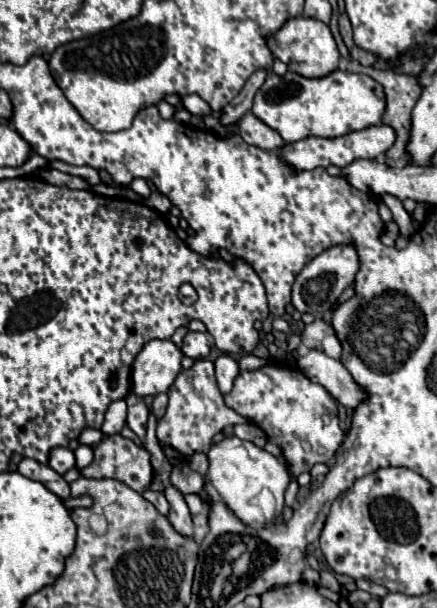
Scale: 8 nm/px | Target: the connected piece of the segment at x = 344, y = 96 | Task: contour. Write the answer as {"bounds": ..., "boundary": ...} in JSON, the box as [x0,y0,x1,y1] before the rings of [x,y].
{"bounds":[252,69,386,143],"boundary":[[[336,69],[326,77],[308,79],[288,71],[282,77],[276,73],[266,77],[254,97],[252,113],[280,133],[286,143],[294,143],[306,137],[342,137],[356,129],[366,129],[368,125],[380,125],[384,105],[386,97],[382,85],[368,75]]]}

